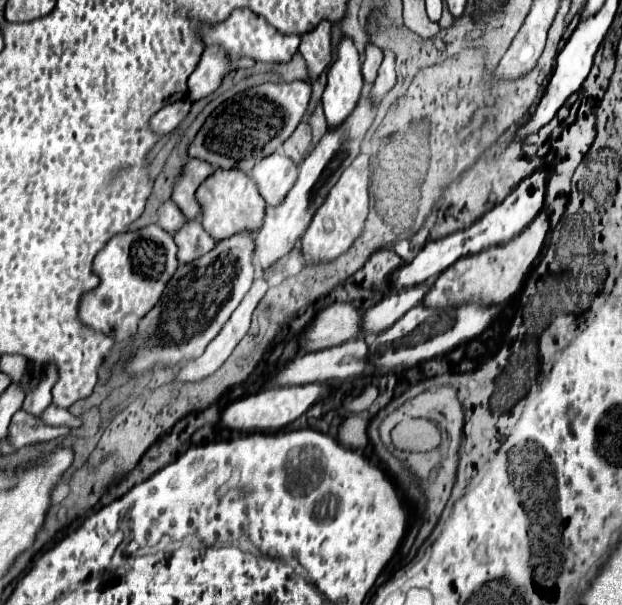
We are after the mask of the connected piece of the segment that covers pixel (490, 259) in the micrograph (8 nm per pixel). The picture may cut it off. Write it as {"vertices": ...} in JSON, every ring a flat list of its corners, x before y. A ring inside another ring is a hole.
{"vertices":[[541,211,529,227,517,235,515,239,503,243,503,245,493,245,489,249,483,249,475,255,461,257,455,261,449,269,445,269,439,279,433,283,431,291,425,297,425,307,447,307,449,303,467,303,469,299,477,299,481,303,505,303,509,297,513,297,525,277,529,275,537,255,543,249,545,235,549,231,549,215],[475,275,475,277,469,277]]}

